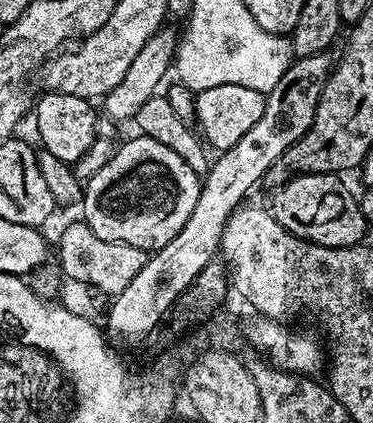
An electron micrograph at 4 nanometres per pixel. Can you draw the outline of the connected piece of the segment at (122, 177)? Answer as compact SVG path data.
M141 134L134 136L121 148L119 145L110 162L83 185L82 219L98 238L138 246L151 254L166 246L186 225L194 202L198 202L202 180L174 150L154 138Z

